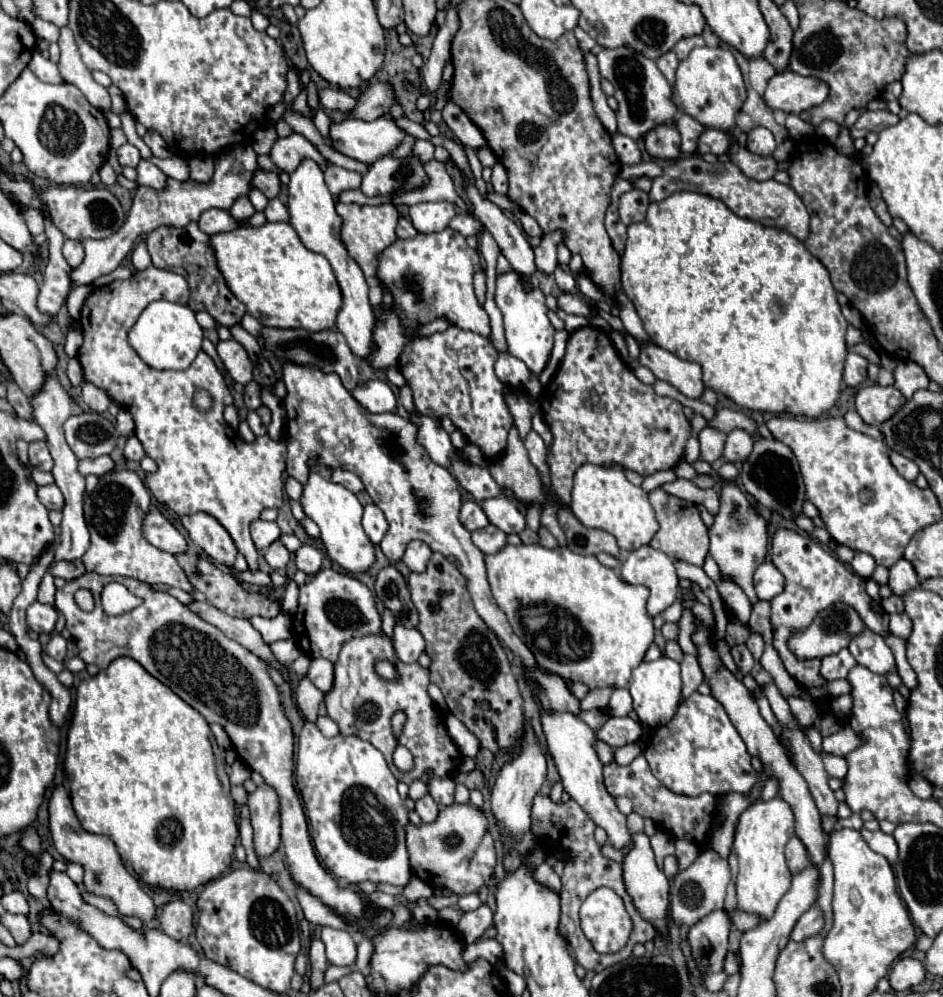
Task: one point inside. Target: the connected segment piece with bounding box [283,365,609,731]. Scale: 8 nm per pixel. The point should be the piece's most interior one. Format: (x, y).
(420, 499)

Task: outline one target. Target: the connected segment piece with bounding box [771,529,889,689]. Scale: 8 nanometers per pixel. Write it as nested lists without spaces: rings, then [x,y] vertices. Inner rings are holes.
[[[777,529],[771,537],[771,557],[775,567],[785,577],[785,589],[781,595],[771,599],[771,625],[773,625],[773,647],[777,649],[779,657],[783,659],[785,669],[789,675],[803,687],[819,687],[825,679],[819,675],[819,659],[797,661],[793,653],[787,649],[787,639],[793,629],[805,629],[811,625],[813,617],[827,609],[833,603],[847,603],[851,607],[865,607],[865,625],[881,637],[889,635],[889,615],[879,613],[871,607],[871,597],[865,593],[865,579],[849,571],[831,551],[827,551],[815,539],[801,535],[791,529]]]

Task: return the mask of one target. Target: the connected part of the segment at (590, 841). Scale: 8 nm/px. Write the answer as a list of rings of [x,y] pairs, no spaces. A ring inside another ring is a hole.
[[[537,795],[535,801],[533,801],[533,809],[531,809],[531,831],[533,831],[533,835],[537,839],[541,839],[545,845],[551,847],[551,855],[557,861],[563,861],[565,863],[565,869],[563,869],[563,875],[561,875],[563,889],[559,893],[559,897],[561,897],[559,933],[571,945],[573,957],[575,957],[575,961],[579,965],[583,965],[587,971],[603,971],[603,969],[607,969],[607,967],[611,967],[611,965],[615,965],[615,963],[625,961],[627,957],[631,957],[631,951],[633,951],[633,947],[637,943],[647,943],[647,941],[657,939],[655,927],[637,913],[637,907],[633,905],[633,899],[629,897],[629,893],[625,889],[625,883],[623,883],[623,865],[617,863],[617,861],[607,859],[601,853],[601,845],[595,841],[595,835],[593,835],[595,833],[593,819],[573,799],[569,799],[567,803],[553,803],[545,795]],[[599,887],[613,889],[625,901],[625,907],[627,907],[627,911],[629,911],[629,915],[633,919],[631,939],[625,945],[625,949],[621,949],[619,953],[609,953],[609,955],[597,953],[591,947],[591,943],[585,939],[585,935],[581,933],[581,927],[579,927],[579,907],[585,901],[585,897],[591,891],[599,889]]]

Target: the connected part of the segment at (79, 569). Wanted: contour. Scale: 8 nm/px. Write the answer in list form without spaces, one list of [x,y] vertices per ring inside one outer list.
[[[79,559],[77,561],[59,561],[51,567],[51,573],[55,577],[63,577],[65,581],[71,581],[71,579],[85,575],[85,565]]]

